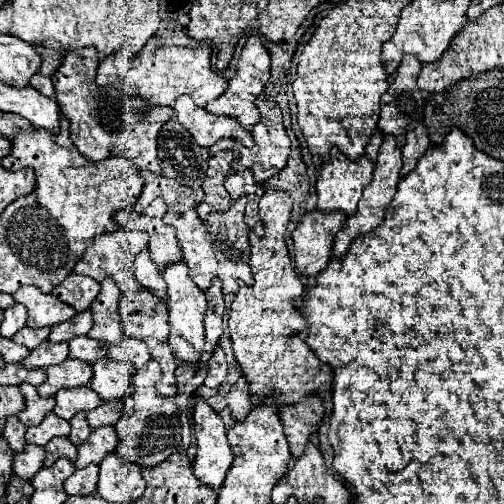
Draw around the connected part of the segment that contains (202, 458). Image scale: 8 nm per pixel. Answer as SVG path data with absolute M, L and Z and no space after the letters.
M195 397L193 425L197 437L193 473L203 483L219 489L225 479L225 473L233 463L233 451L227 443L221 415L211 405L207 405L205 397Z

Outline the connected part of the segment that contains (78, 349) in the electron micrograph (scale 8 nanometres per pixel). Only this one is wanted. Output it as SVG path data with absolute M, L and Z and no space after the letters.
M75 337L69 341L69 357L73 359L81 359L81 361L97 361L101 357L107 355L107 345L103 341L91 339L91 337Z

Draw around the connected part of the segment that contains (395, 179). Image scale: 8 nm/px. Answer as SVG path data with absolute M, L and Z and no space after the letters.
M385 137L383 145L379 149L379 157L375 163L375 171L373 171L373 179L371 183L363 189L363 197L359 201L357 213L351 215L345 223L345 227L335 235L335 243L333 243L333 259L343 257L349 251L349 243L353 243L357 237L363 237L367 233L371 233L373 229L377 229L383 221L385 221L385 211L393 201L393 195L397 191L397 183L399 183L399 171L401 171L401 149L395 145L393 137Z

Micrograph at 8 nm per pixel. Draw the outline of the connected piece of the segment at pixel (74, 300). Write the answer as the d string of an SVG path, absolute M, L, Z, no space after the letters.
M71 273L67 277L67 281L59 283L59 287L55 287L53 295L59 297L63 303L71 305L75 311L85 311L97 297L99 289L101 289L101 285L95 279L91 279L87 275Z

